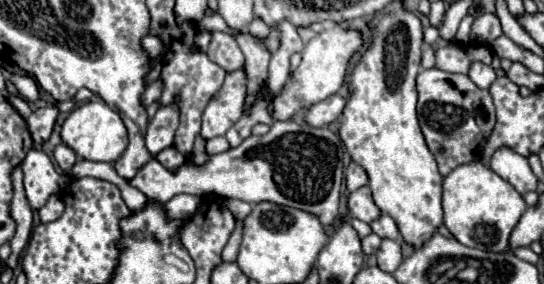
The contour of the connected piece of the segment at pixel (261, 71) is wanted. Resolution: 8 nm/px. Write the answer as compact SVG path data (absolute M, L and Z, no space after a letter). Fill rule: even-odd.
M240 34L236 38L240 50L246 56L246 72L248 72L248 96L246 96L246 106L250 106L254 102L254 96L260 88L260 84L266 80L268 76L268 60L270 60L270 52L260 48L254 38L250 34Z

